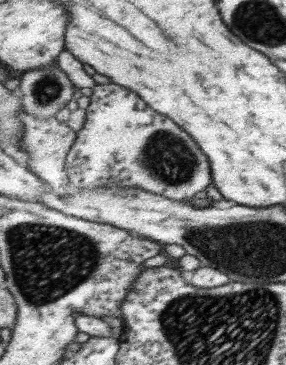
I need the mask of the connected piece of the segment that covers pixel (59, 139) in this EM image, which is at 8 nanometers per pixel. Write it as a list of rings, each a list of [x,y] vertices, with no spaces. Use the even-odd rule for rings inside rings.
[[[21,107],[19,116],[25,125],[23,146],[26,153],[28,153],[30,171],[38,174],[46,182],[49,191],[59,197],[67,198],[67,196],[70,196],[68,192],[72,190],[69,172],[66,169],[67,157],[73,148],[74,142],[77,140],[77,132],[70,129],[66,122],[58,121],[55,116],[51,117],[51,119],[41,119],[40,117],[35,117],[35,115],[29,115],[24,107]]]

